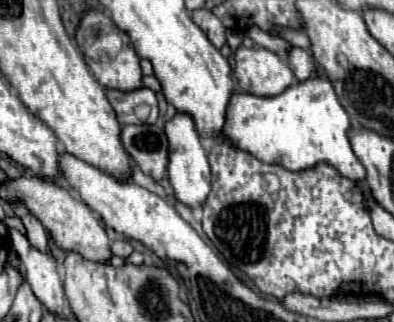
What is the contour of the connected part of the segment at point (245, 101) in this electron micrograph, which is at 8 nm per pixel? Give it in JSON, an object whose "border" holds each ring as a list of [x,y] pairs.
{"border":[[[314,77],[304,83],[292,83],[284,93],[274,97],[234,91],[228,101],[222,137],[264,163],[278,163],[290,171],[302,171],[316,163],[330,163],[344,177],[358,181],[366,177],[366,171],[350,147],[348,129],[350,119],[338,103],[332,83]]]}

